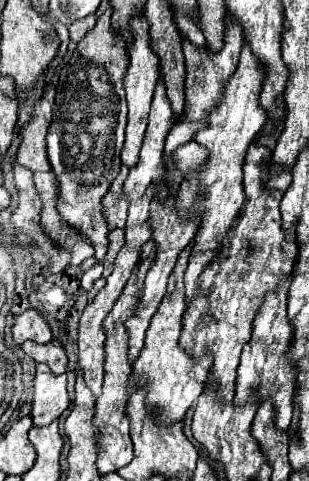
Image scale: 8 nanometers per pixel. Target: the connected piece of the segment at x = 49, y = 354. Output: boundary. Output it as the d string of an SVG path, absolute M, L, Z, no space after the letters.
M25 341L21 345L21 351L27 357L31 357L35 363L47 363L55 375L61 375L67 369L67 357L65 357L65 351L59 341L55 341L55 343L51 341L47 345L37 345L33 341Z

